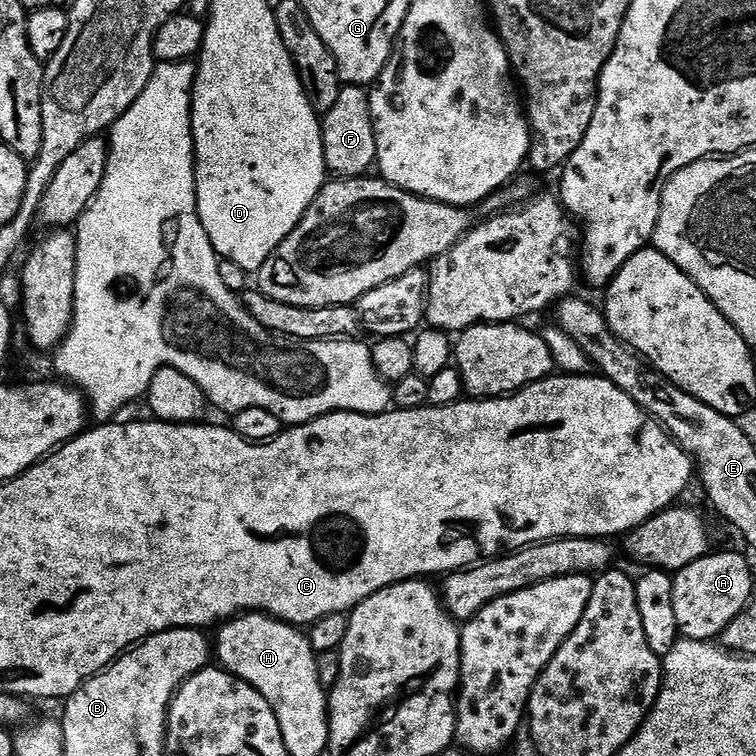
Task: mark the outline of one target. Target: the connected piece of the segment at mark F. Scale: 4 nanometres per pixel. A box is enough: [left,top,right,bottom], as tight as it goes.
[320,86,376,178]

